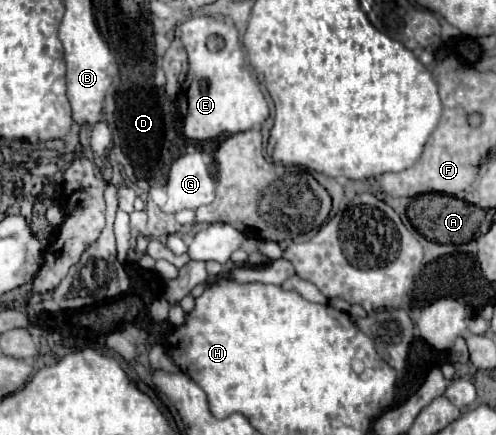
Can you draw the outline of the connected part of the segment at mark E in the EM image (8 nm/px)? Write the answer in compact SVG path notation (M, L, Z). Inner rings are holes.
M193 16L181 22L175 34L181 38L189 54L189 88L187 94L185 84L181 90L183 134L191 140L213 140L221 134L237 134L253 126L261 126L269 116L269 106L257 78L243 62L241 42L235 24L227 20L217 20L213 16ZM211 38L221 38L221 50L209 50Z

